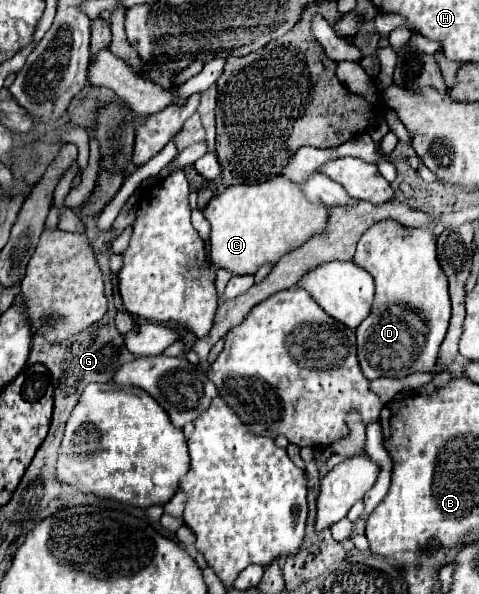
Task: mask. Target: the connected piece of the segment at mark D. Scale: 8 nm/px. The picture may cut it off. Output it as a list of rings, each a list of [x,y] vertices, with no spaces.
[[[379,221],[359,239],[353,263],[371,273],[377,287],[371,315],[357,327],[359,365],[365,377],[403,379],[411,373],[433,373],[451,319],[447,277],[437,261],[433,231],[399,233],[397,221]]]

